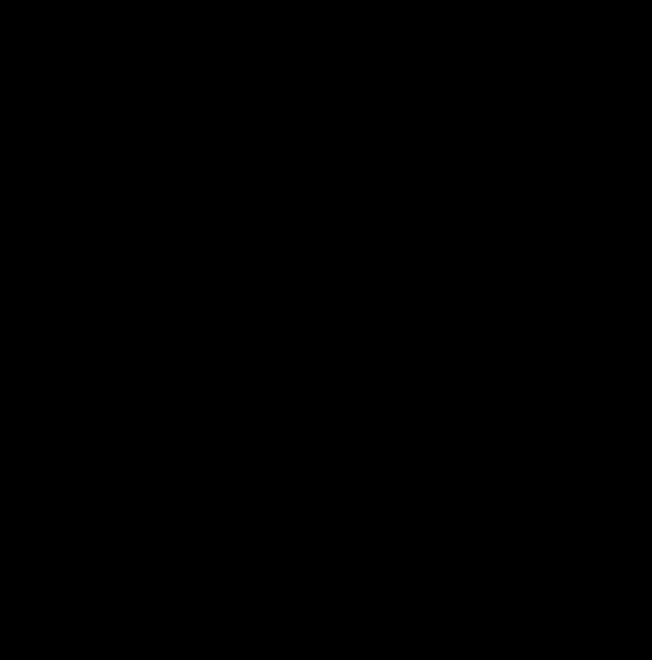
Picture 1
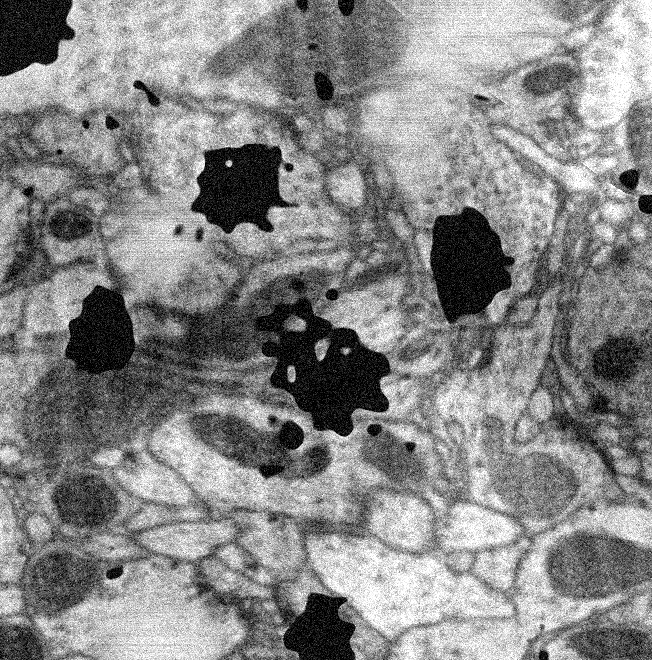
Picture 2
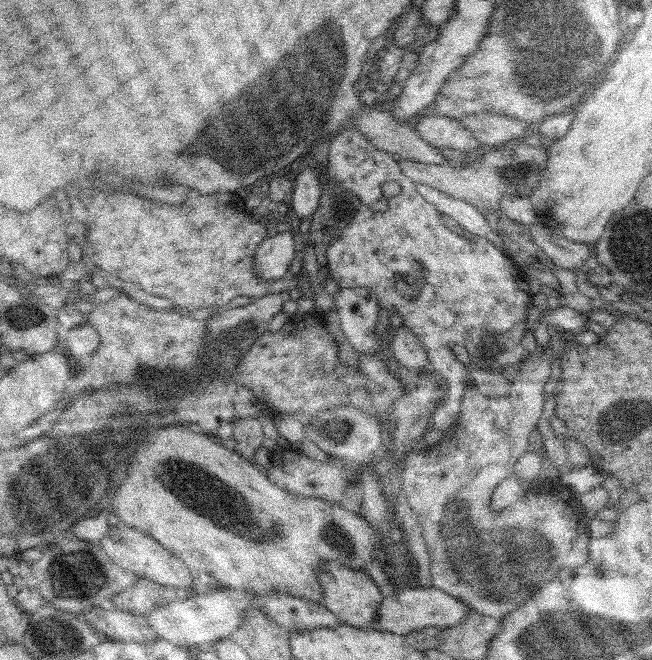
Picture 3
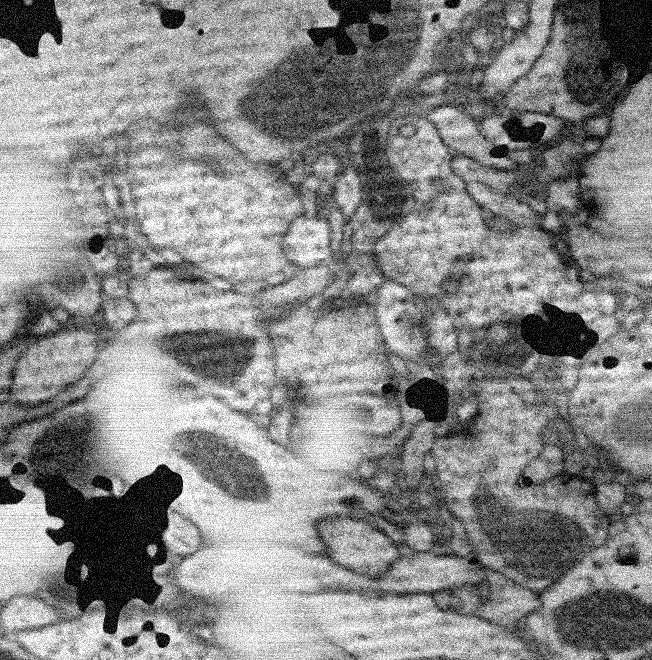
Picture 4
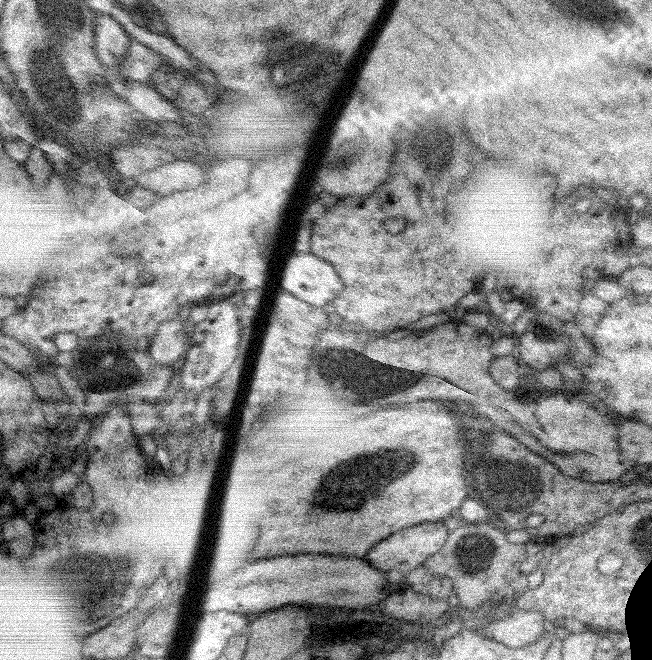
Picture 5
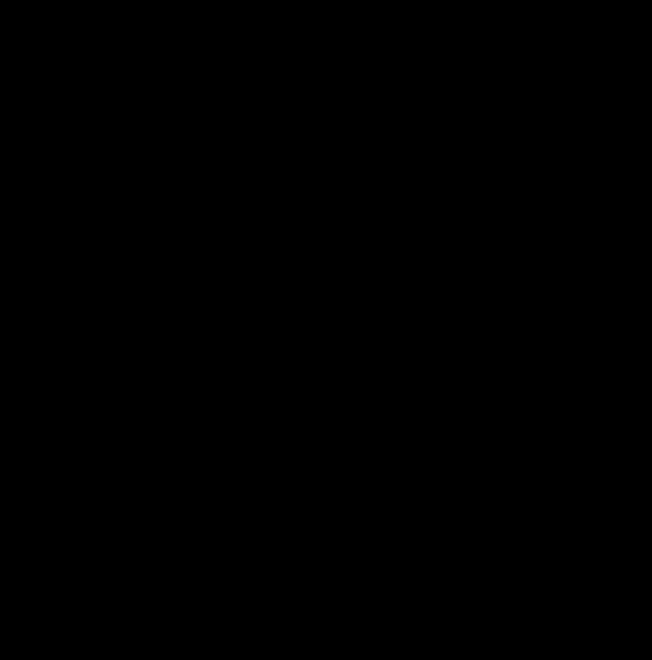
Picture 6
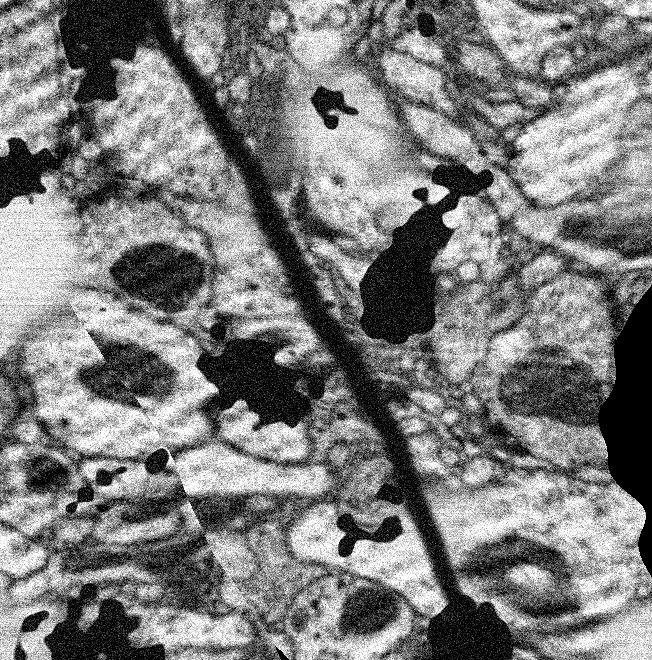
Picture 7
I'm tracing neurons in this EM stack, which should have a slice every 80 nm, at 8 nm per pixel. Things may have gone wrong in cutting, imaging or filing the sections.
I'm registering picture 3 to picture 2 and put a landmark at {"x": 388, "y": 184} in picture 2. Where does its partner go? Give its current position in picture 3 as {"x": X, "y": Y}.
{"x": 311, "y": 242}

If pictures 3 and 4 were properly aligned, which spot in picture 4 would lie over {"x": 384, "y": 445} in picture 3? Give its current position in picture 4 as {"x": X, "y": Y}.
{"x": 410, "y": 425}

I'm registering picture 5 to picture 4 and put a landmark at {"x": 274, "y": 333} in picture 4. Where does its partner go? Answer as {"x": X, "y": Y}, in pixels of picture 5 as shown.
{"x": 302, "y": 345}

